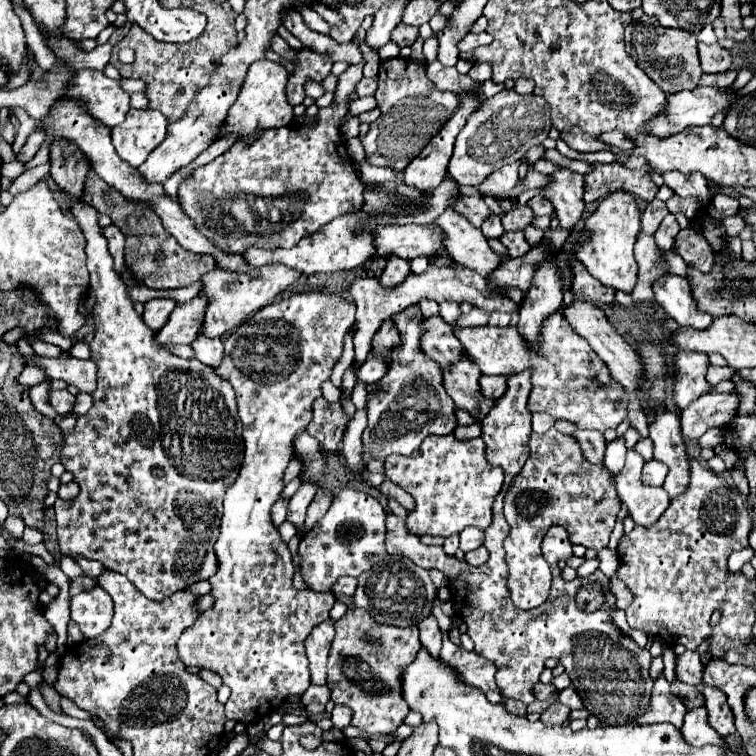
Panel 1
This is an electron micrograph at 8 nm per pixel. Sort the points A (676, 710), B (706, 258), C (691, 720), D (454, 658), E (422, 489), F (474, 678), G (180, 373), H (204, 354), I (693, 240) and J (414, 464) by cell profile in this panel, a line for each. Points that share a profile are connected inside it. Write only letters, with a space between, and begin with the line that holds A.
A
B I
C
D F
E J
G
H

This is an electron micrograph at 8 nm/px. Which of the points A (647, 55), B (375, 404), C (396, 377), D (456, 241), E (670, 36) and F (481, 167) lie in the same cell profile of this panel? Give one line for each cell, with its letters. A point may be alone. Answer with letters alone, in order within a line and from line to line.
A E
B C
D
F

